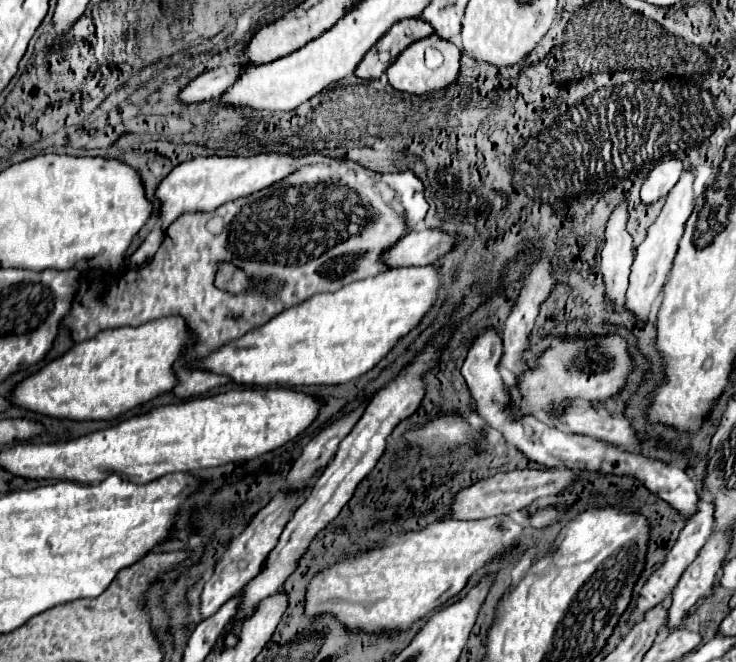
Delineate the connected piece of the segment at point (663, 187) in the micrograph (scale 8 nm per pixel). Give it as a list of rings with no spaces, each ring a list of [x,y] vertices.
[[[665,160],[659,162],[653,172],[649,172],[643,188],[641,188],[641,202],[643,204],[653,204],[659,198],[667,196],[671,188],[679,182],[683,172],[683,164],[679,160]]]

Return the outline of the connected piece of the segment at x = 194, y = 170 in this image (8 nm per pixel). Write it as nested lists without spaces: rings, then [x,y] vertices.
[[[261,152],[253,156],[207,156],[193,158],[173,168],[173,172],[159,184],[157,198],[161,200],[163,228],[167,228],[177,216],[183,212],[207,212],[213,210],[227,200],[237,200],[241,196],[249,196],[261,188],[271,186],[277,180],[283,180],[297,168],[311,164],[313,156],[291,156],[277,152]]]

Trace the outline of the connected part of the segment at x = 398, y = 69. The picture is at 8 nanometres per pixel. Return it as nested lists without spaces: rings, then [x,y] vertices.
[[[431,34],[423,40],[413,42],[409,48],[405,48],[397,60],[387,68],[389,84],[401,92],[409,94],[425,94],[433,90],[441,90],[457,80],[457,70],[459,70],[459,48],[445,38],[439,38],[437,34]]]

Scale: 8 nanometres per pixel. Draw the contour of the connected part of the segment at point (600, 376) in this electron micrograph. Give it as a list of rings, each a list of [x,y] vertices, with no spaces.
[[[617,334],[589,340],[553,340],[551,348],[533,362],[531,370],[525,372],[525,376],[517,384],[517,390],[523,396],[521,412],[547,416],[549,412],[563,408],[565,402],[569,402],[571,398],[585,398],[589,402],[607,400],[621,390],[631,368],[633,362],[627,356],[627,344]]]

